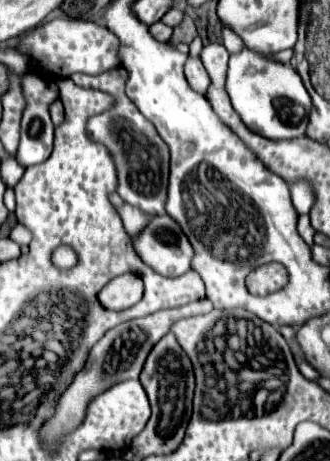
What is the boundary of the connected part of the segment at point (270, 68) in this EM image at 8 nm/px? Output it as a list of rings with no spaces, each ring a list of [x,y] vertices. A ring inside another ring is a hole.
[[[245,48],[229,58],[227,92],[233,108],[253,132],[269,140],[289,140],[305,134],[311,112],[311,96],[289,64],[279,64]]]

